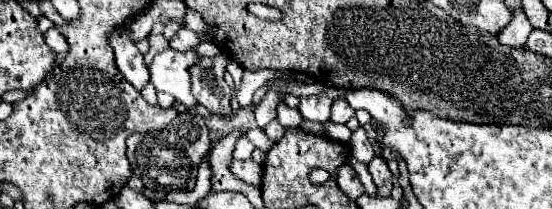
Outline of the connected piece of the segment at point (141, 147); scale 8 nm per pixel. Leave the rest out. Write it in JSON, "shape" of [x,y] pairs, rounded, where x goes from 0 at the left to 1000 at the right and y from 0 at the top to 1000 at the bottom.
{"shape":[[[328,536],[299,622],[266,632],[266,641],[237,641],[230,660],[230,756],[237,775],[237,813],[248,852],[259,861],[263,900],[310,919],[310,909],[350,909],[357,785],[382,718],[379,612],[371,574],[357,536]]]}

